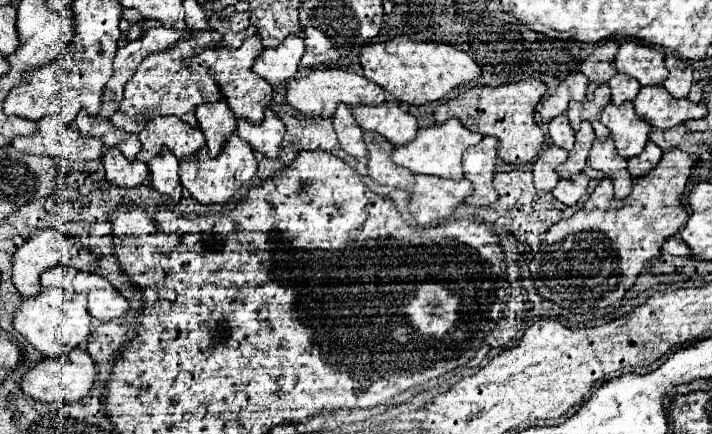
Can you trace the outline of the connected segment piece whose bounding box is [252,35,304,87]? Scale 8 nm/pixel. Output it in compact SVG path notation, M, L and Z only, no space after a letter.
M290 35L282 45L276 49L264 49L262 57L252 65L254 73L262 79L270 81L272 87L294 79L298 71L300 57L304 53L304 41L298 35Z

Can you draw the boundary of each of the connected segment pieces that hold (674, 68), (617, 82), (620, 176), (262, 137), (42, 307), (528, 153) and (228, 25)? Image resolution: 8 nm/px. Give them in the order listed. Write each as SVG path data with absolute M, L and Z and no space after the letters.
M666 57L666 69L670 71L668 79L662 83L666 91L672 97L686 97L692 87L692 69L682 65L682 61L676 57Z
M614 75L608 81L608 85L612 89L612 103L614 105L622 105L624 101L632 101L640 89L640 83L628 75Z
M608 137L606 141L594 141L590 149L588 163L592 169L602 171L606 177L614 183L614 193L618 199L624 199L630 195L634 179L626 169L626 159L618 155L614 141Z
M266 109L264 121L260 125L252 125L244 119L238 121L238 137L242 137L254 151L262 153L264 157L278 159L280 157L280 143L284 139L284 123L270 111Z
M42 289L38 297L24 299L14 315L14 329L24 335L44 357L68 357L76 347L84 347L92 335L92 315L86 309L86 297L78 295L70 301L62 301L56 289Z
M524 79L500 87L474 87L442 103L434 111L434 117L438 123L456 117L470 131L478 131L482 135L494 135L498 139L498 157L512 165L524 165L530 163L540 153L544 143L544 133L534 121L536 105L544 97L544 93L546 85L540 79Z
M236 13L234 17L230 17L230 19L224 19L224 21L218 21L218 17L210 17L208 21L210 21L210 25L216 25L218 27L218 31L238 31L238 29L244 29L244 27L248 27L246 25L246 13Z

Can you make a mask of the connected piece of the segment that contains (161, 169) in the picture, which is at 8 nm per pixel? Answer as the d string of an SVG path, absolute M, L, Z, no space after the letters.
M162 149L162 153L158 153L154 159L148 161L152 187L158 193L168 195L174 203L182 199L182 185L178 181L178 165L180 161L168 149Z

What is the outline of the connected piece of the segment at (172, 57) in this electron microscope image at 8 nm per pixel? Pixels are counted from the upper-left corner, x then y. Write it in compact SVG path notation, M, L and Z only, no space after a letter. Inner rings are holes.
M192 31L188 39L180 39L174 43L174 47L166 49L164 53L154 53L152 57L146 57L136 73L128 79L126 87L124 87L124 101L120 105L120 109L114 113L114 117L110 119L110 123L118 129L130 131L130 133L138 133L142 129L142 125L146 125L148 121L152 121L154 117L160 115L176 115L178 119L182 119L184 123L196 127L196 107L202 103L214 103L222 99L222 91L218 87L218 83L214 81L210 69L206 65L188 65L184 67L184 61L200 55L204 49L216 49L222 45L236 45L242 43L239 37L232 41L232 32L224 35L218 31ZM138 117L144 117L144 121L138 121Z

